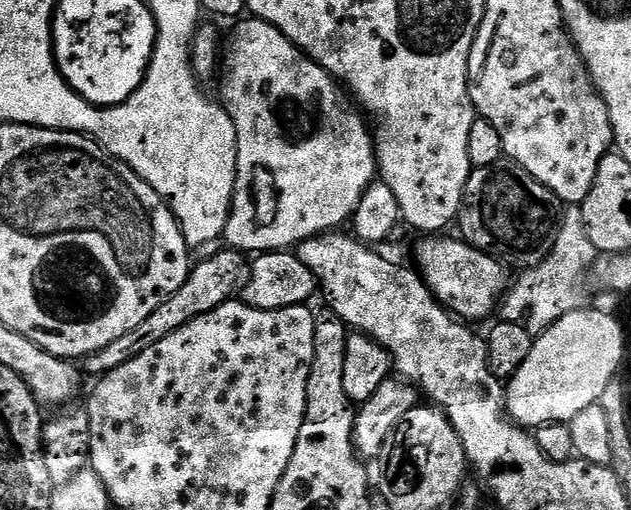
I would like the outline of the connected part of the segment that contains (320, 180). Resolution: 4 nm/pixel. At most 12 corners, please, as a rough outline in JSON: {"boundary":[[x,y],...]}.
{"boundary":[[254,17],[221,59],[222,238],[342,228],[377,179],[348,92]]}

